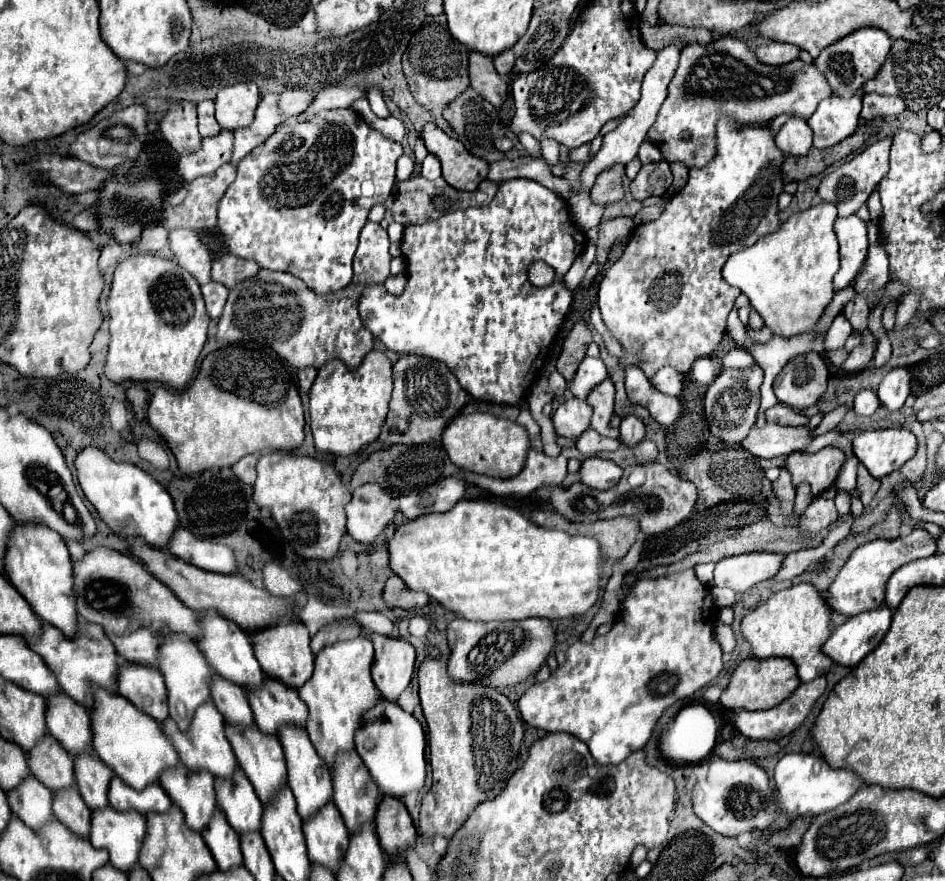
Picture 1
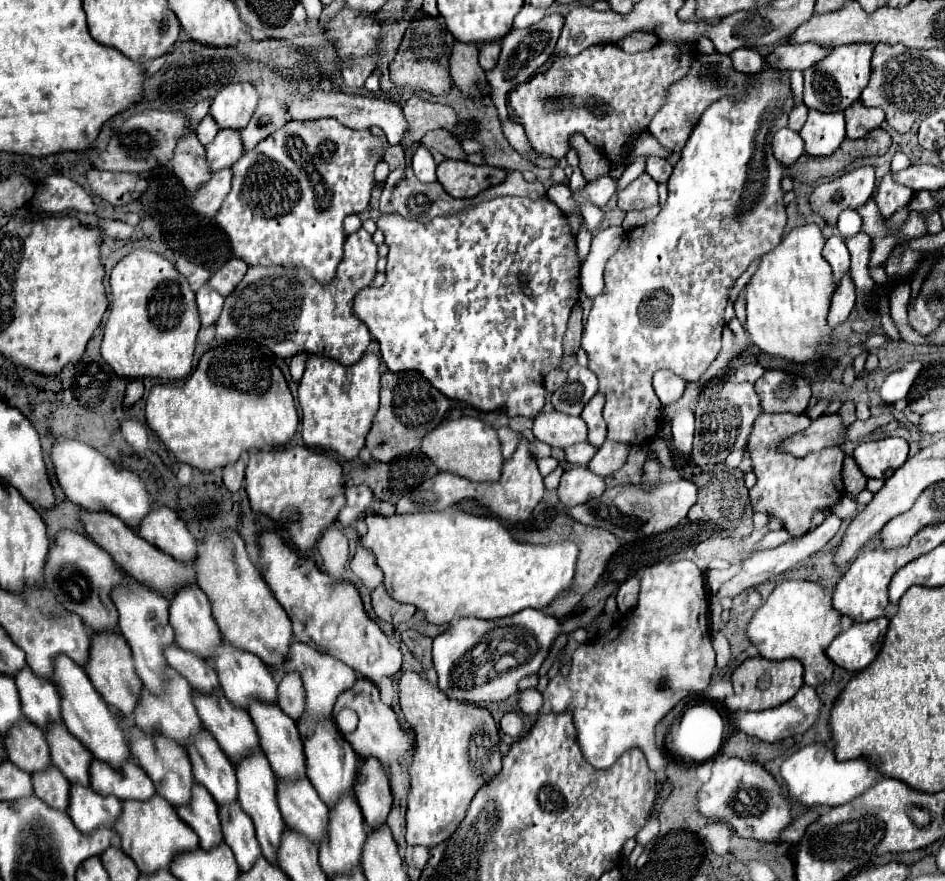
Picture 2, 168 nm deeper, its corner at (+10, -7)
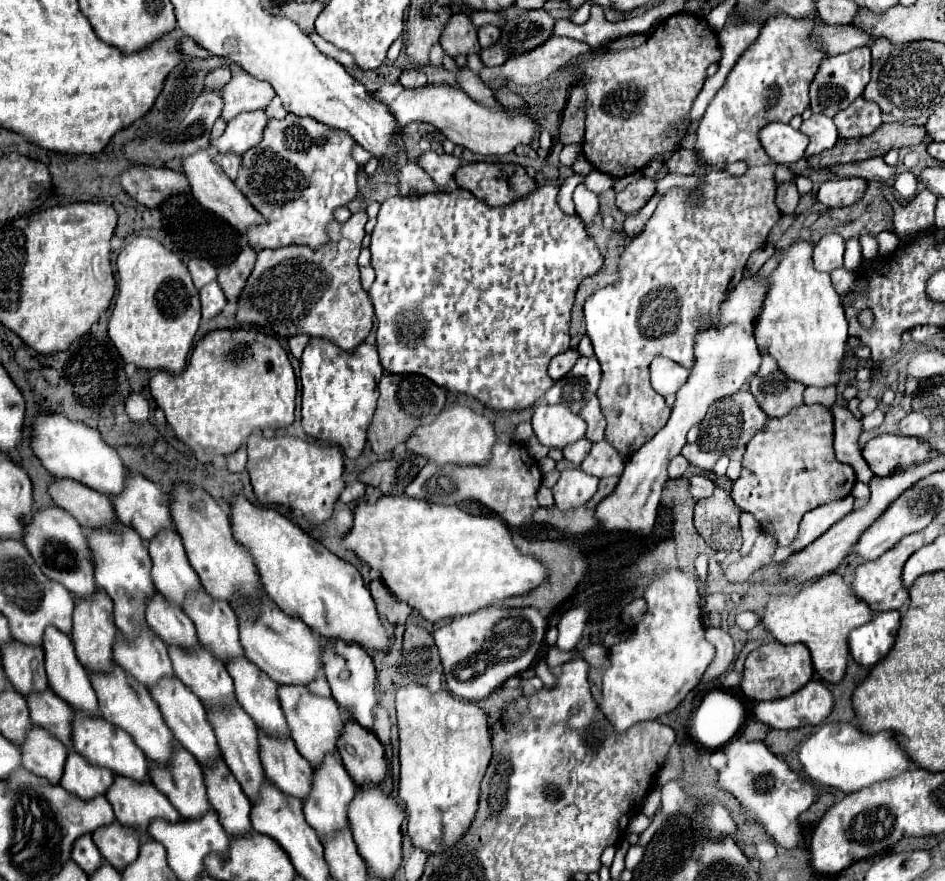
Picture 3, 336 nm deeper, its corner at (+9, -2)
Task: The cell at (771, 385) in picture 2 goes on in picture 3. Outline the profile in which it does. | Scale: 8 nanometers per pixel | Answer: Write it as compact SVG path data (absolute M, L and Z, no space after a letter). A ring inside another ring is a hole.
M776 370L766 378L754 376L754 380L750 380L748 390L754 394L758 406L762 406L768 418L780 418L786 416L792 408L804 404L802 400L804 388L806 386L802 382L788 380L784 372Z

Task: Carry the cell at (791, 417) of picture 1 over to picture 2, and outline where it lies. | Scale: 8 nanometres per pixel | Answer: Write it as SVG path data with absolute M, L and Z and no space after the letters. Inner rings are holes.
M761 413L749 437L749 455L753 459L753 471L757 475L755 487L749 491L751 505L755 511L779 517L785 523L785 529L795 535L809 529L815 511L835 505L845 495L845 487L841 481L843 451L839 447L824 448L802 458L785 455L777 449L777 443L793 433L807 429L809 423L811 419L805 413Z

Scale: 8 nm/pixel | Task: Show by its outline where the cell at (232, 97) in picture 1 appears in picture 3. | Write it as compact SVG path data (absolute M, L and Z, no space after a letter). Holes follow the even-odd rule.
M240 72L230 78L230 82L224 86L224 110L222 120L230 120L238 116L240 112L252 112L252 110L264 110L270 100L276 96L274 88L246 72Z

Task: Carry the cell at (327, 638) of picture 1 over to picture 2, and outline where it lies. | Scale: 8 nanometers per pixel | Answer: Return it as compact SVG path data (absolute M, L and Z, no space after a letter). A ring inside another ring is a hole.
M297 671L287 673L279 681L279 701L281 701L281 709L291 719L297 719L299 713L303 713L303 685Z

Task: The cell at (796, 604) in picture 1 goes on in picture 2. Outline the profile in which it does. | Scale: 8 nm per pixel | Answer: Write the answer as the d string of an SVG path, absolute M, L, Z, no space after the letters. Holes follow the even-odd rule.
M781 581L769 599L755 611L747 625L749 641L759 649L765 659L799 659L803 663L803 681L811 687L823 685L833 675L833 663L827 659L825 649L839 635L841 615L831 607L831 595L809 581Z

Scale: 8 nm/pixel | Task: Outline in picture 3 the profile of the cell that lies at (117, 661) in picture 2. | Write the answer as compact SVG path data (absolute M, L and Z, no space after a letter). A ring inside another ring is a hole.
M98 590L90 600L78 600L74 598L74 628L70 632L70 638L76 648L76 656L82 662L86 670L108 670L112 664L112 644L116 636L116 624L112 614L112 600L106 596L106 592Z

